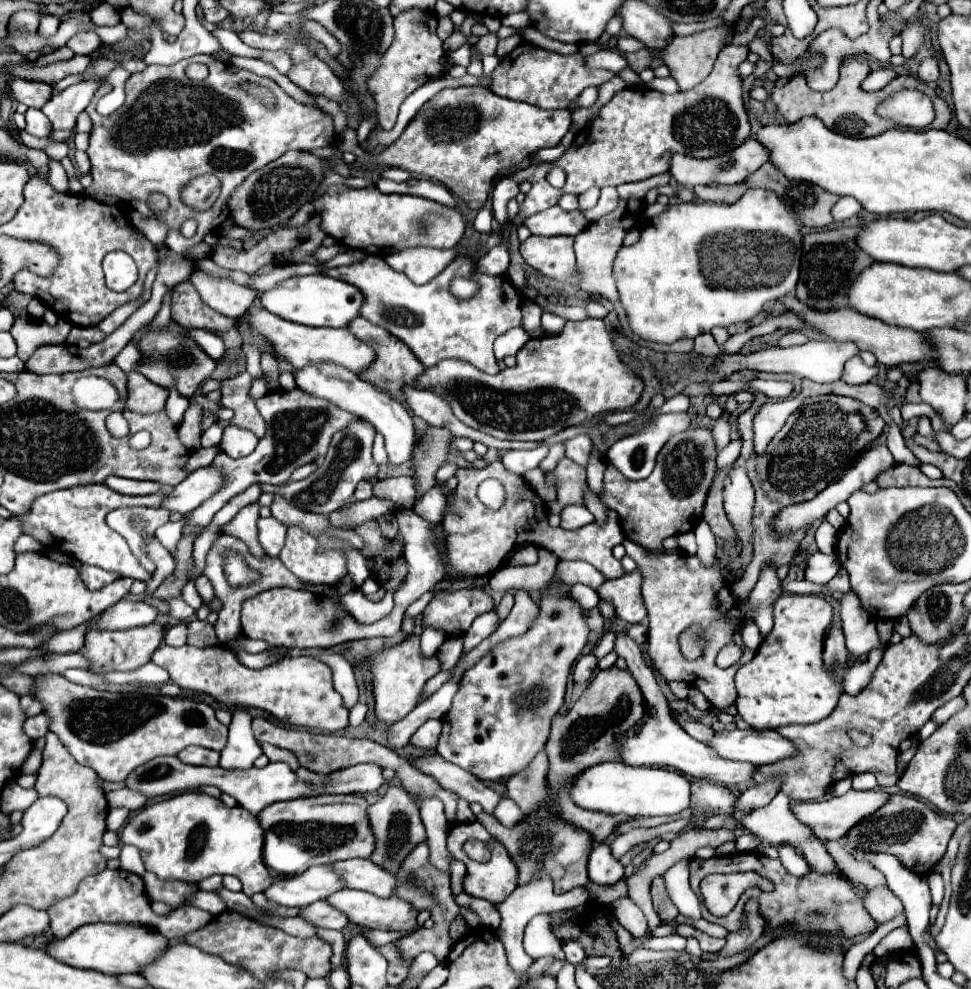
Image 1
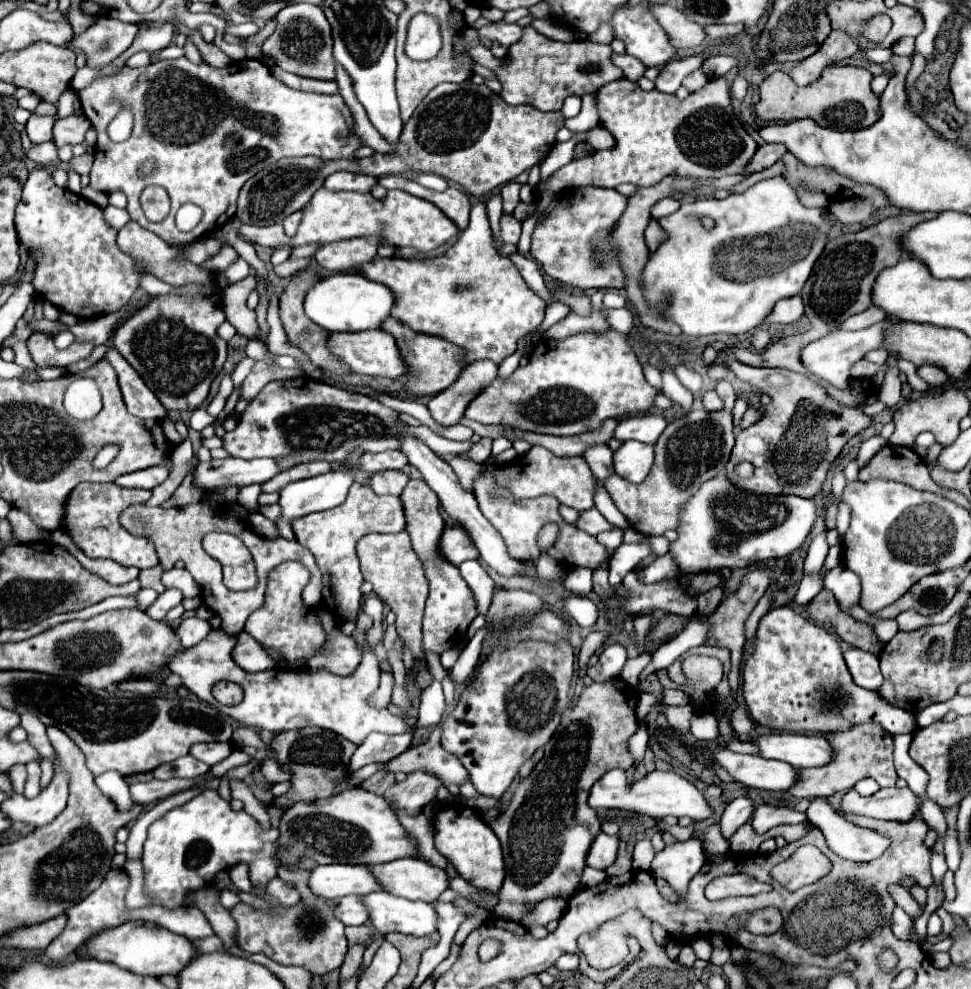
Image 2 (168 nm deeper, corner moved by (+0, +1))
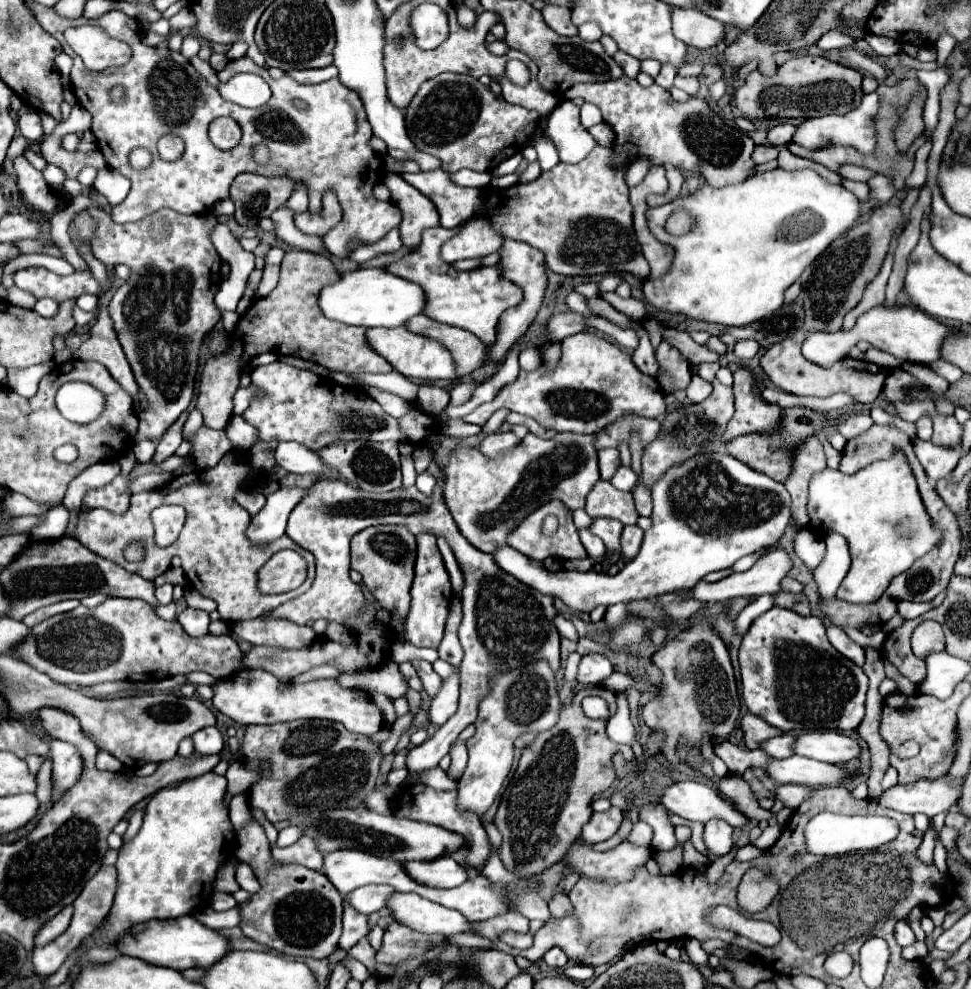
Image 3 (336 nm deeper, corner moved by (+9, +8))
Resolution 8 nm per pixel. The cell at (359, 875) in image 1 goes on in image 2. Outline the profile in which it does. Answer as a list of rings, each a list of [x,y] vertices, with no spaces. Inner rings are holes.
[[[396,859],[388,865],[376,865],[372,871],[384,885],[388,885],[388,893],[412,901],[420,899],[434,903],[446,889],[450,889],[450,875],[446,869],[438,869],[424,859]]]

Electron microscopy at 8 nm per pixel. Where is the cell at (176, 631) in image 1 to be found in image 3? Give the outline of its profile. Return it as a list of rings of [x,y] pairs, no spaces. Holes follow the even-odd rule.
[[[185,608],[179,616],[177,622],[181,624],[181,628],[189,634],[189,636],[205,636],[207,628],[209,628],[209,614],[203,610],[195,610],[195,608]]]

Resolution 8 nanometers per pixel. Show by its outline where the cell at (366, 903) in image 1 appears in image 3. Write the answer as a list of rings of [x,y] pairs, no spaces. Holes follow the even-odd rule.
[[[411,892],[391,894],[391,898],[387,898],[387,910],[393,920],[399,920],[403,926],[423,934],[453,936],[459,932],[469,932],[471,926],[469,920],[465,920],[457,910],[445,908]]]

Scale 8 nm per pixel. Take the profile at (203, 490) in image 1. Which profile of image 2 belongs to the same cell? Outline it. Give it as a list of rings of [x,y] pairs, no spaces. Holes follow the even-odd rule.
[[[212,459],[208,463],[198,463],[194,469],[194,483],[198,489],[216,489],[216,487],[246,487],[252,483],[264,483],[276,477],[282,469],[272,459]]]

